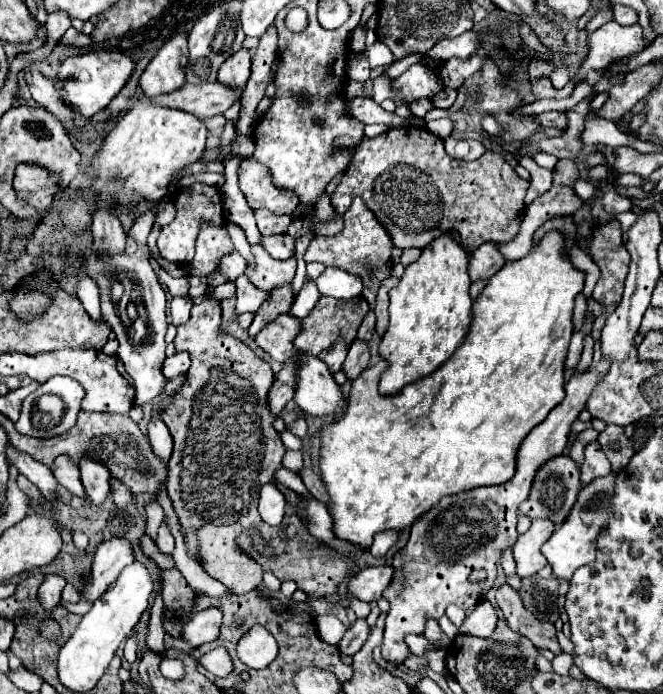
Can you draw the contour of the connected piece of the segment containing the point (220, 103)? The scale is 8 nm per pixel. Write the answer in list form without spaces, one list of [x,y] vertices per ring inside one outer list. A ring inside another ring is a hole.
[[[209,81],[201,85],[185,83],[181,89],[161,97],[153,97],[151,101],[159,105],[171,105],[175,109],[185,109],[205,119],[205,117],[225,113],[231,105],[241,101],[241,95],[243,95],[243,89],[233,89],[219,81]]]

